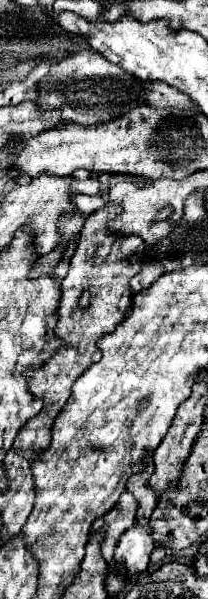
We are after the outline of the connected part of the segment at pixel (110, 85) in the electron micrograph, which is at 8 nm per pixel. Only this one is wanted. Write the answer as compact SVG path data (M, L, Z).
M93 49L75 51L69 59L53 65L49 77L45 77L39 87L37 99L39 107L61 107L61 117L65 123L81 125L109 121L113 115L123 115L137 103L145 103L145 99L141 99L139 79L127 71L121 71L121 67L109 63L101 53Z

